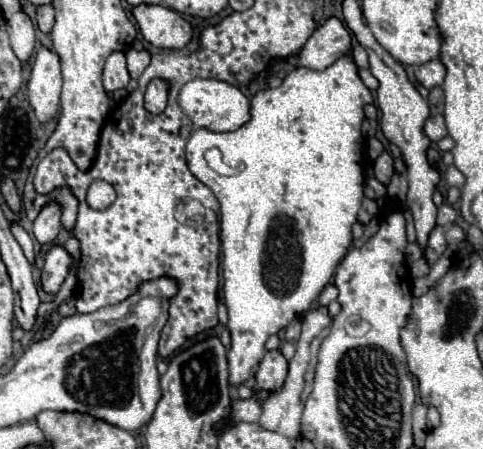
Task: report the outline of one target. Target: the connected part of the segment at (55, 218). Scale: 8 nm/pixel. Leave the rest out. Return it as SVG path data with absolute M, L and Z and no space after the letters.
M48 204L42 208L38 218L34 220L34 236L40 244L52 244L60 232L60 206Z

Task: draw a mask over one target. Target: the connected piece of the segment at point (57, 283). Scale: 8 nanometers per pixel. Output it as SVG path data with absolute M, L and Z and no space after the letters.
M52 246L46 254L44 268L42 268L42 278L40 284L46 294L56 294L58 288L62 286L68 270L70 270L72 258L62 246Z

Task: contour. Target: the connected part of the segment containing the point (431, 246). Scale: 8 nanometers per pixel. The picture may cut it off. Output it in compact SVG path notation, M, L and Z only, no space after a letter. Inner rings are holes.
M436 226L434 232L430 234L428 248L426 248L426 258L428 258L428 262L430 262L430 264L436 262L436 260L444 254L446 246L448 246L448 242L446 242L446 230L444 230L444 226Z

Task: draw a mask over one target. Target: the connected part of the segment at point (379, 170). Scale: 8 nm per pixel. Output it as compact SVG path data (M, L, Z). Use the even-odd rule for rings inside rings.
M384 150L384 152L378 156L378 160L374 162L374 174L376 174L376 178L378 178L380 182L384 182L384 184L390 182L392 174L394 174L394 168L392 168L392 156L390 156L386 150Z

